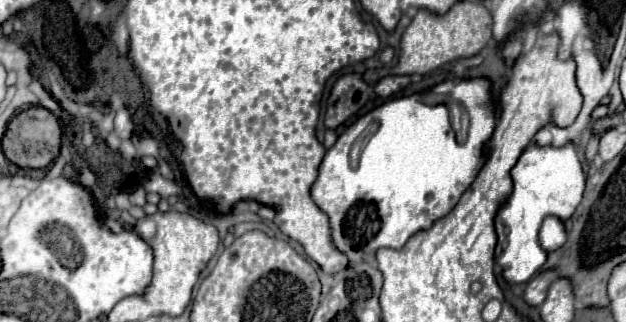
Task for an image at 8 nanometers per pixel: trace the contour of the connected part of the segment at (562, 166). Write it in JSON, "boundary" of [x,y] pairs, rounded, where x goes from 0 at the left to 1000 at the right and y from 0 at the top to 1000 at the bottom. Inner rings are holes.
{"boundary":[[[848,450],[829,488],[826,512],[816,531],[816,550],[819,599],[791,674],[791,711],[797,730],[791,811],[804,829],[804,860],[813,879],[842,879],[874,811],[874,786],[864,773],[858,742],[867,680],[874,668],[887,668],[903,686],[919,661],[935,587],[935,537],[919,450]]]}

